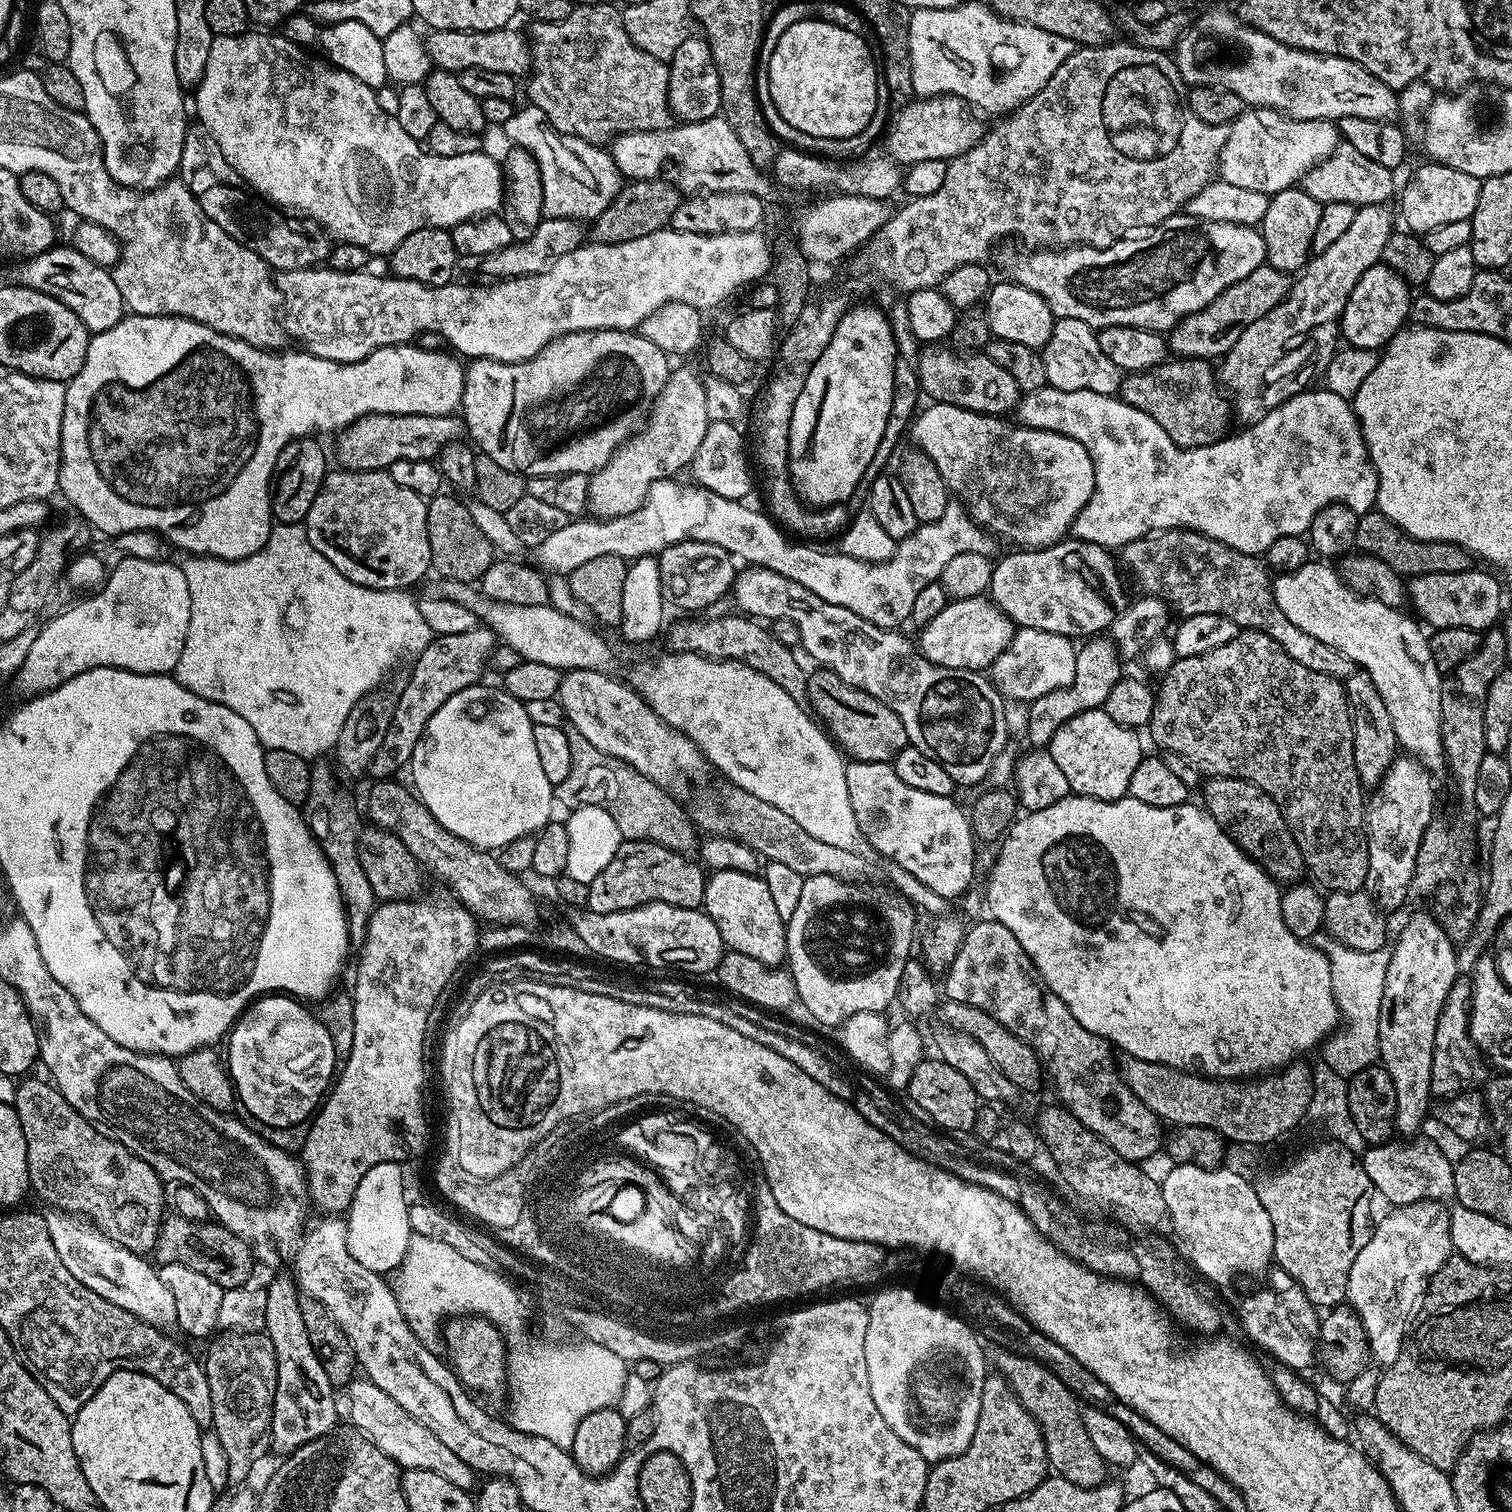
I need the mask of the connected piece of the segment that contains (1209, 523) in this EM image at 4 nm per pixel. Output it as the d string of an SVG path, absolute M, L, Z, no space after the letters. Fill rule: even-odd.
M1045 386L1036 389L1033 392L1026 392L1021 395L1018 405L1019 423L1028 428L1037 428L1038 430L1056 431L1058 434L1066 435L1069 438L1077 439L1089 451L1090 458L1094 464L1094 478L1096 479L1096 488L1086 502L1086 506L1076 518L1071 528L1071 535L1082 542L1097 544L1109 550L1119 550L1124 545L1134 542L1143 536L1151 536L1153 533L1165 532L1171 528L1187 528L1189 532L1201 532L1204 536L1214 538L1226 546L1230 546L1239 552L1245 552L1251 556L1267 553L1270 546L1274 546L1274 541L1278 538L1287 536L1304 536L1310 525L1314 522L1314 514L1331 504L1344 504L1350 510L1358 514L1371 512L1376 506L1376 491L1378 482L1376 481L1376 471L1372 469L1372 461L1368 458L1368 447L1364 444L1364 435L1360 429L1360 424L1356 420L1356 413L1352 410L1352 405L1347 399L1339 397L1327 390L1305 390L1294 394L1286 402L1282 402L1280 408L1270 410L1262 419L1254 424L1249 424L1237 436L1233 434L1225 435L1206 446L1197 448L1179 448L1178 445L1150 418L1150 414L1142 414L1134 406L1130 406L1124 400L1116 396L1106 396L1104 394L1094 394L1094 390L1058 390L1051 386Z

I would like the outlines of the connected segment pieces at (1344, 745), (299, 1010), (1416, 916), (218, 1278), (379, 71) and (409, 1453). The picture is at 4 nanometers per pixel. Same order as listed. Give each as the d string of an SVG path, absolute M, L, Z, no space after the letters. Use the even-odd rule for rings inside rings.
M1241 630L1237 636L1230 638L1226 646L1218 646L1218 650L1210 650L1206 654L1198 654L1194 658L1177 658L1163 673L1164 681L1160 689L1155 689L1156 701L1152 707L1152 717L1148 723L1147 735L1152 735L1154 743L1164 752L1182 754L1196 766L1205 777L1225 776L1238 778L1258 786L1258 790L1266 790L1274 802L1278 802L1278 810L1282 810L1282 818L1294 834L1294 842L1298 842L1298 850L1302 850L1304 867L1307 875L1328 892L1358 892L1368 883L1368 837L1364 831L1366 815L1366 792L1360 783L1360 775L1354 762L1354 734L1352 733L1352 714L1348 703L1345 685L1335 676L1318 674L1318 670L1306 670L1302 662L1294 662L1274 638L1265 632Z
M265 994L241 1012L226 1037L226 1067L236 1088L239 1107L244 1107L257 1120L255 1123L264 1124L265 1129L304 1124L319 1109L338 1072L338 1057L329 1031L300 1004L303 1003L299 999L287 994Z
M1421 910L1416 912L1408 920L1408 925L1400 932L1400 937L1391 945L1390 951L1392 957L1390 958L1390 966L1386 970L1386 981L1383 987L1382 1004L1379 1006L1379 1020L1378 1020L1378 1032L1379 1032L1379 1054L1381 1065L1390 1074L1392 1082L1394 1082L1394 1089L1396 1090L1396 1116L1395 1116L1395 1131L1400 1135L1412 1136L1420 1128L1424 1116L1428 1110L1428 1100L1431 1099L1432 1090L1432 1075L1430 1074L1431 1066L1433 1065L1433 1050L1434 1050L1434 1034L1437 1032L1437 1020L1440 1017L1440 1010L1444 1005L1446 998L1448 997L1450 989L1453 988L1453 983L1459 977L1459 972L1456 966L1456 951L1457 947L1454 945L1454 941L1448 937L1446 930L1440 928L1440 923L1432 917L1427 911Z
M175 1214L165 1215L160 1222L160 1233L156 1239L154 1260L157 1265L181 1264L182 1266L190 1266L190 1270L198 1270L198 1274L206 1274L206 1278L210 1278L210 1282L218 1282L218 1286L222 1289L245 1287L251 1281L248 1279L252 1276L252 1264L254 1265L254 1257L252 1251L248 1249L248 1244L242 1242L242 1238L238 1238L230 1230L226 1230L223 1224L219 1222L193 1222Z
M297 14L283 21L282 35L299 48L312 54L319 54L333 68L346 70L346 74L354 74L354 78L358 78L358 82L366 82L366 86L380 90L383 89L383 84L389 83L386 58L382 55L383 39L374 34L370 26L362 26L362 22L347 20L337 24L326 24L310 16Z
M353 1378L348 1381L346 1391L351 1427L365 1436L371 1444L378 1446L382 1454L395 1460L401 1469L434 1470L434 1474L442 1474L446 1482L454 1482L454 1486L464 1492L472 1492L477 1487L478 1473L466 1466L466 1462L462 1462L462 1458L458 1458L454 1450L449 1450L432 1431L426 1430L426 1426L422 1426L418 1418L410 1418L410 1414L406 1414L406 1410L402 1410L402 1406L398 1406L398 1402L390 1398L390 1394L378 1390L374 1382L367 1378Z

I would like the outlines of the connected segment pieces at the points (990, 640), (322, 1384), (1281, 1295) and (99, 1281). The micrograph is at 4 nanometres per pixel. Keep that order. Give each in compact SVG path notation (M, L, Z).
M987 595L949 599L944 609L919 629L918 650L932 664L954 670L984 672L991 669L998 654L1010 646L1016 630L1012 619Z
M291 1275L280 1276L266 1288L266 1318L263 1333L270 1338L274 1346L274 1357L277 1359L277 1389L274 1390L273 1420L271 1430L271 1447L280 1454L297 1452L315 1440L323 1440L333 1435L336 1424L336 1396L334 1385L324 1369L324 1363L310 1342L310 1334L306 1330L306 1322L302 1322L300 1302L302 1296Z
M1278 1266L1270 1272L1272 1288L1265 1292L1256 1292L1248 1296L1238 1307L1238 1324L1244 1327L1244 1332L1271 1359L1286 1366L1305 1370L1317 1359L1318 1337L1320 1334L1321 1317L1315 1304L1309 1304L1293 1276L1286 1274Z
M48 1210L43 1213L43 1217L46 1230L50 1230L50 1242L54 1242L54 1250L58 1250L58 1258L62 1258L62 1266L66 1266L66 1270L70 1270L70 1274L74 1274L74 1278L78 1278L78 1282L86 1286L86 1290L94 1290L98 1298L106 1298L106 1302L114 1302L114 1306L122 1306L122 1310L134 1314L134 1318L155 1328L168 1330L175 1325L174 1297L170 1295L170 1290L166 1290L160 1273L151 1259L114 1242L114 1238L107 1236L101 1228L97 1228L95 1224L74 1212Z

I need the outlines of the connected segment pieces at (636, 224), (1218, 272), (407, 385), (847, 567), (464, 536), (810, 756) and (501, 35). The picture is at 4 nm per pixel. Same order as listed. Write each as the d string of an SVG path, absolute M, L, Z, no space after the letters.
M663 178L659 180L634 180L625 183L602 214L594 221L590 228L590 240L594 244L617 244L630 242L630 238L642 238L646 234L654 234L658 230L669 227L674 212L678 210L682 201L682 193L672 183Z
M1177 214L1166 218L1143 234L1132 234L1105 248L1065 248L1032 250L1012 268L1011 283L1034 290L1050 306L1057 318L1078 318L1094 330L1110 327L1145 328L1167 334L1179 320L1210 306L1214 298L1230 286L1242 282L1246 274L1254 274L1266 263L1266 246L1262 234L1246 224L1227 224L1199 220L1197 216Z
M135 314L125 315L123 320L119 320L110 330L102 330L95 333L88 341L88 349L86 350L86 362L82 362L82 370L78 374L74 374L72 379L66 384L66 402L62 410L62 438L60 439L60 487L59 495L64 495L70 503L73 504L75 511L79 513L83 519L87 520L89 525L97 533L105 532L105 537L120 536L124 532L158 532L164 537L165 541L177 544L180 548L185 548L188 554L203 554L213 556L219 560L241 560L250 554L254 554L258 550L262 550L262 546L266 546L266 542L270 538L274 527L274 517L272 514L272 475L274 474L274 466L278 462L278 454L282 454L282 450L293 440L297 438L315 437L315 432L332 432L339 433L345 428L349 428L358 418L369 416L370 414L386 414L387 416L413 416L414 414L430 414L431 416L450 416L459 409L460 399L462 398L462 390L464 389L464 369L459 355L453 354L451 351L443 350L439 352L436 348L419 348L419 343L411 344L395 344L394 346L386 346L374 350L374 354L370 354L366 358L362 358L358 362L350 362L349 364L339 364L333 360L326 358L318 358L311 356L309 352L303 350L295 350L296 352L285 351L281 354L276 350L267 348L255 348L246 342L242 342L233 336L223 336L218 330L214 330L205 324L199 324L193 320L188 320L184 316L137 316Z
M669 478L654 482L650 486L650 494L638 510L630 514L622 514L618 518L602 520L599 518L572 518L569 519L562 530L554 530L546 542L535 545L535 563L545 573L567 577L568 573L578 570L578 566L590 562L590 558L602 558L603 556L620 556L623 560L634 561L643 556L659 557L670 546L674 546L683 540L697 540L698 542L710 542L714 546L722 546L737 561L753 568L765 568L774 570L774 574L782 574L782 578L790 578L790 582L798 582L810 590L810 594L818 594L826 602L834 606L846 606L846 610L854 610L866 622L885 630L896 630L901 627L903 620L907 621L914 610L914 602L924 587L937 583L946 570L946 566L958 554L982 554L991 557L992 551L998 546L983 528L972 520L967 509L960 502L950 502L946 506L946 514L938 522L920 524L905 540L899 541L896 553L889 560L879 560L877 564L871 564L865 560L859 560L853 556L845 556L839 550L832 553L823 552L823 547L813 546L808 542L797 542L789 538L782 531L779 524L768 515L767 511L756 508L747 508L747 503L730 498L722 498L710 490L701 488L695 483L679 484L679 479Z
M437 494L428 500L426 530L430 534L431 571L446 580L479 581L496 558L495 548L486 534L478 530L478 522L474 522L467 503L444 495Z
M673 651L671 655L640 664L632 672L631 687L650 706L650 710L654 710L662 722L695 742L709 765L715 771L717 768L732 788L741 788L746 790L746 794L754 794L754 798L762 798L762 802L770 802L770 806L794 818L794 822L798 822L798 826L813 838L872 860L874 853L870 842L866 842L858 826L858 818L854 818L854 806L850 806L850 790L846 790L844 769L846 757L827 731L813 719L809 709L782 690L778 682L737 660L716 660L697 652Z
M509 26L498 30L471 32L470 30L438 30L431 29L424 36L424 49L428 51L433 65L442 72L459 73L462 70L477 68L478 70L498 70L498 74L510 74L524 78L532 70L532 50L527 35L515 32Z

